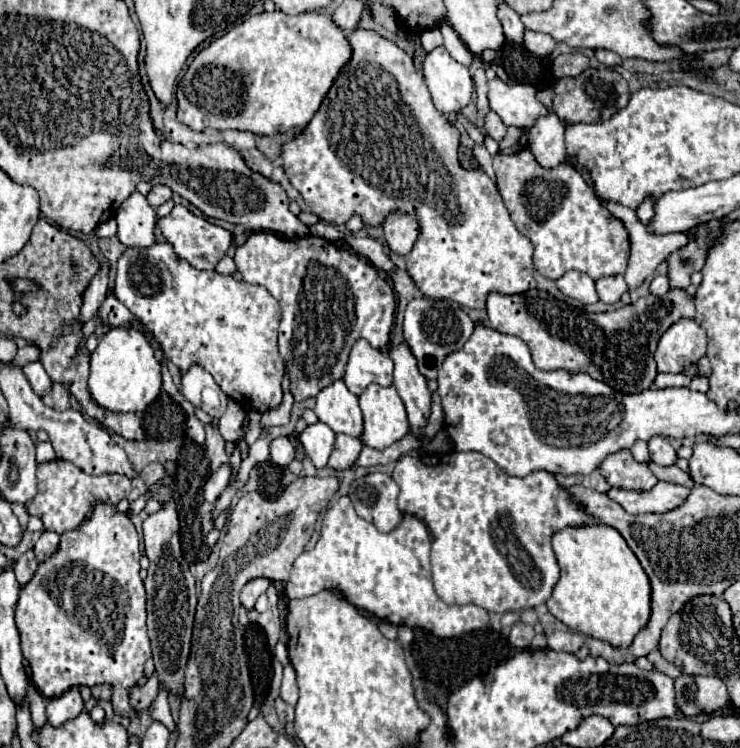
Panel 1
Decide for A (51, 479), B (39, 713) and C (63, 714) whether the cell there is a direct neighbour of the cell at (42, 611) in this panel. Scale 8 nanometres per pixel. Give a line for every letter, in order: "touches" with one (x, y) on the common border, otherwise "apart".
A: touches (88, 516)
B: touches (38, 690)
C: touches (63, 692)

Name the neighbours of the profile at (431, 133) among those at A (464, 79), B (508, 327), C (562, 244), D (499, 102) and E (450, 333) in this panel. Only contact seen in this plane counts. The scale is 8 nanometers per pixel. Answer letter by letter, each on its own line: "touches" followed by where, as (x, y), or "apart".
A: touches (431, 96)
B: touches (506, 294)
C: touches (516, 227)
D: apart
E: touches (445, 299)

